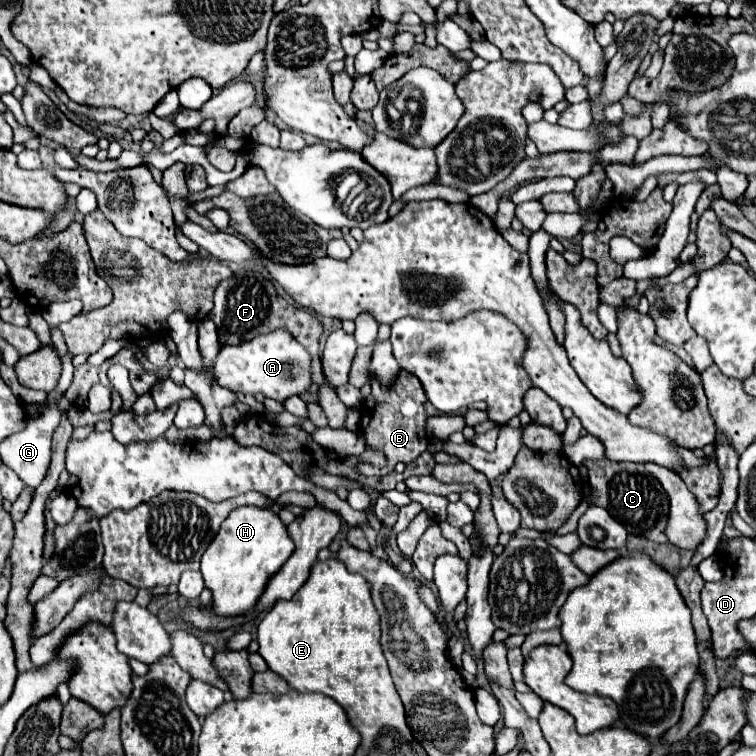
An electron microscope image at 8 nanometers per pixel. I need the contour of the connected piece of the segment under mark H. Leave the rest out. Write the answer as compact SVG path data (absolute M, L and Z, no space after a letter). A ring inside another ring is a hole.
M235 508L221 524L221 530L201 558L201 574L205 578L205 586L213 592L215 612L219 616L247 614L265 590L267 580L285 564L293 550L295 544L289 538L287 526L271 508Z

